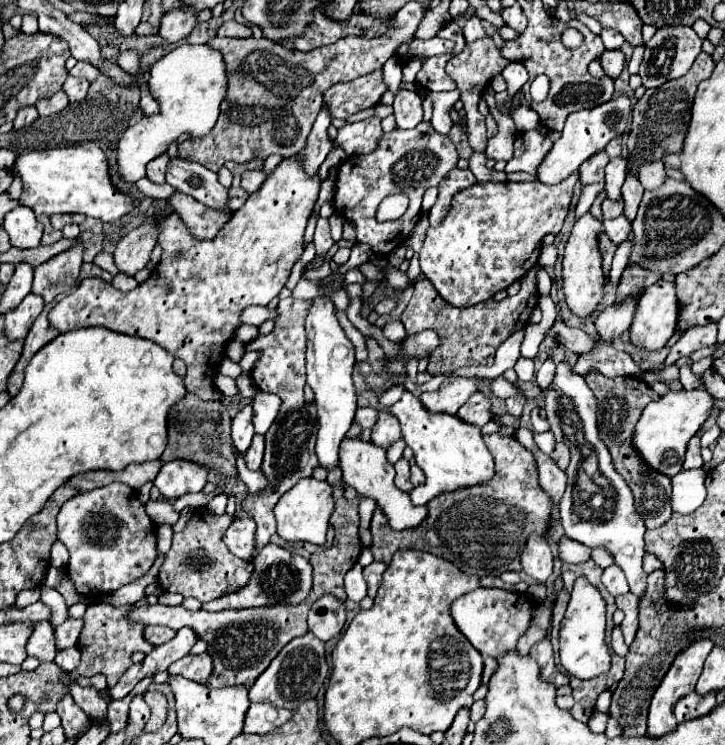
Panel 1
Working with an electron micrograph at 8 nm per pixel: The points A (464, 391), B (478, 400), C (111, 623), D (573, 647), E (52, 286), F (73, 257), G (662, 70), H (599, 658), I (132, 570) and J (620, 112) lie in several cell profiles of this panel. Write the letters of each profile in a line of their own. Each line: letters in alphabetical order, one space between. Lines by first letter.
A
B
C
D H
E F
G
I
J

